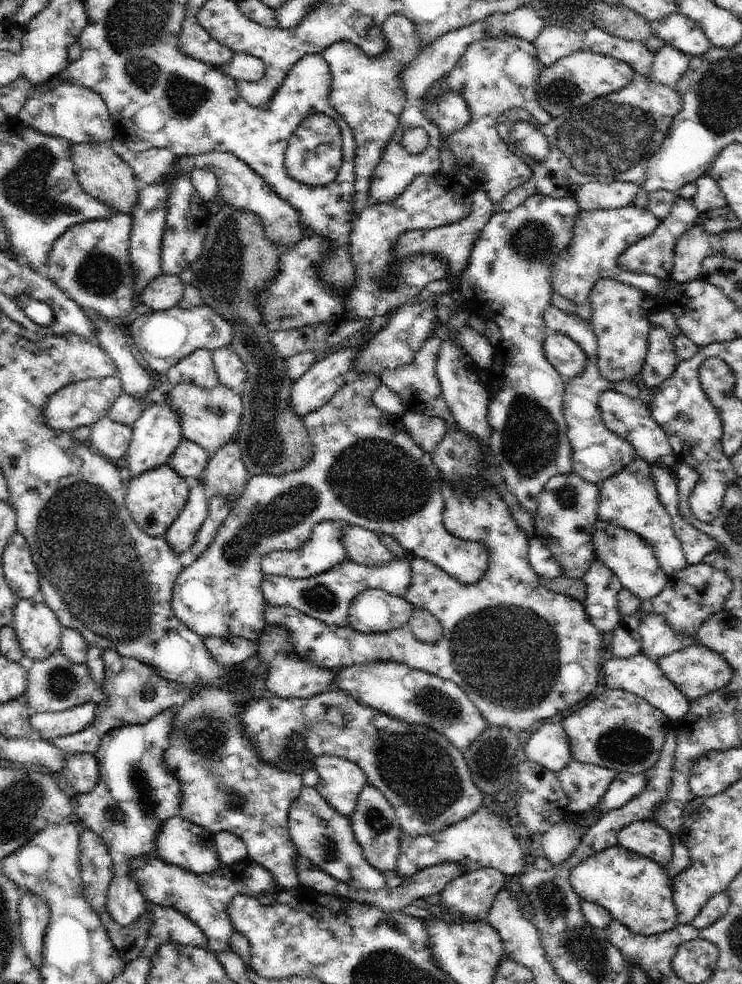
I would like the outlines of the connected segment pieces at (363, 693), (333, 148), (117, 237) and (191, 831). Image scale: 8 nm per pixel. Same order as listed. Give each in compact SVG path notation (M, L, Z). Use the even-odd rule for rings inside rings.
M372 661L371 664L340 669L332 687L348 692L362 706L376 708L410 724L424 724L444 734L463 753L489 726L480 710L452 680L443 680L434 674L410 668L405 663Z
M328 114L308 116L294 136L290 138L285 154L285 170L288 176L296 182L302 182L309 187L324 187L332 182L342 165L342 138L340 128Z
M118 212L110 219L88 220L72 226L56 238L44 276L84 312L94 310L106 320L132 319L139 312L136 311L136 292L128 260L132 228L132 216Z
M174 816L168 822L164 822L162 830L156 830L154 838L156 838L156 856L163 862L180 866L198 876L212 874L216 868L222 866L218 858L218 850L216 850L215 835L210 830L197 826L182 816Z

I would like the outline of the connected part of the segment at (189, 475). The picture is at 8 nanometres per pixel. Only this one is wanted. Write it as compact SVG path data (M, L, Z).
M183 438L180 446L168 460L167 466L170 466L176 474L188 481L200 479L203 472L210 462L211 454L198 444Z

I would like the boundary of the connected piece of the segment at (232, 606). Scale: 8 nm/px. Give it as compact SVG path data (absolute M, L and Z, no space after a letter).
M374 372L352 375L327 404L304 416L303 424L312 440L312 460L297 472L257 475L249 479L244 494L236 500L224 522L218 526L215 542L176 578L172 611L190 630L202 637L241 637L257 642L267 628L264 618L267 603L262 591L265 576L261 571L262 556L272 550L298 550L311 538L314 526L328 520L356 525L377 535L389 534L410 556L429 560L460 583L475 584L484 576L490 562L490 552L479 539L460 539L445 529L443 483L432 454L424 452L414 442L412 434L408 434L404 428L402 417L390 416L372 404L372 394L380 384L378 374Z

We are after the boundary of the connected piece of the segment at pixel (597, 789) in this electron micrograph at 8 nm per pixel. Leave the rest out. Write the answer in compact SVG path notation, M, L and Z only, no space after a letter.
M570 762L556 773L567 797L567 813L578 815L592 811L617 774L616 770L591 763Z

